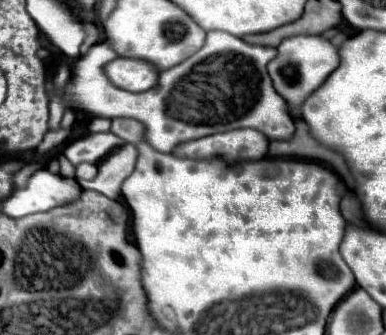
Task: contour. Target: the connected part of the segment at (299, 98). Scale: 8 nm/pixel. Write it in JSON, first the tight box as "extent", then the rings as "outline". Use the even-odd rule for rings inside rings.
{"extent":[267,36,339,118],"outline":[[[291,36],[285,38],[279,46],[277,46],[277,56],[269,62],[267,70],[269,76],[273,80],[273,88],[275,92],[287,100],[289,112],[293,118],[301,118],[299,116],[299,108],[303,104],[303,100],[317,90],[325,78],[339,66],[339,56],[337,56],[337,48],[321,38],[321,36]]]}

